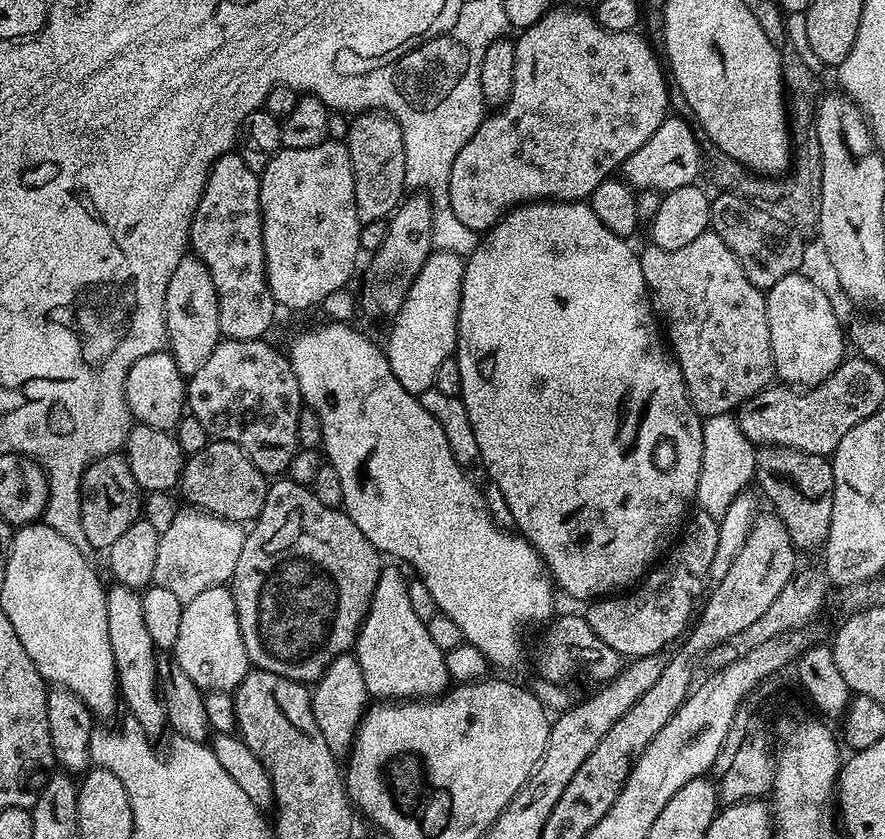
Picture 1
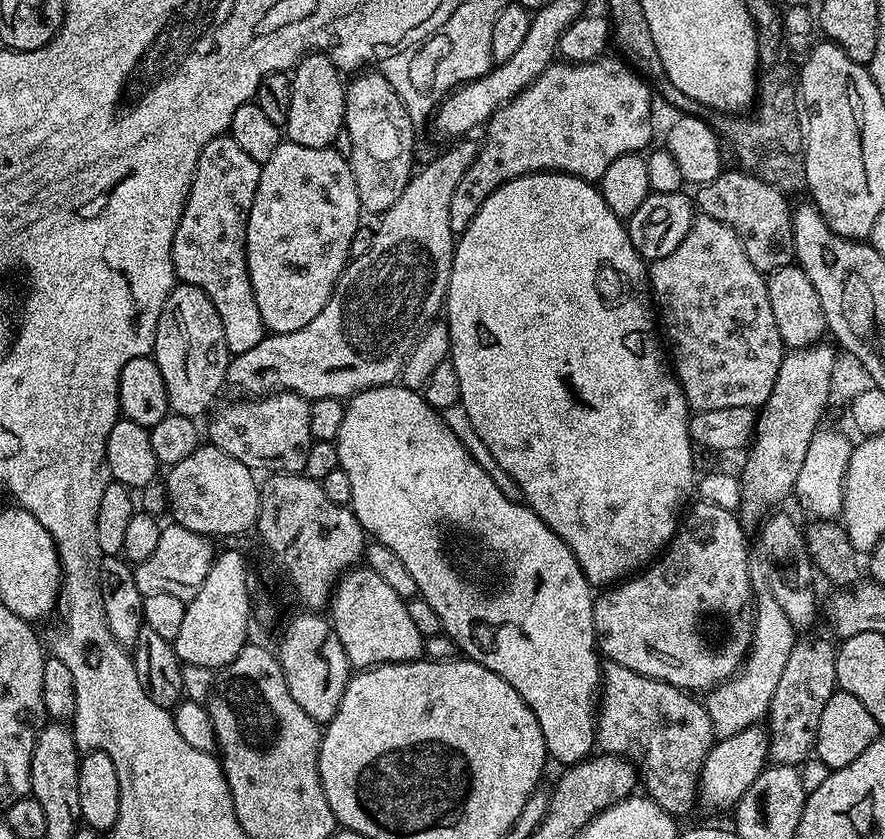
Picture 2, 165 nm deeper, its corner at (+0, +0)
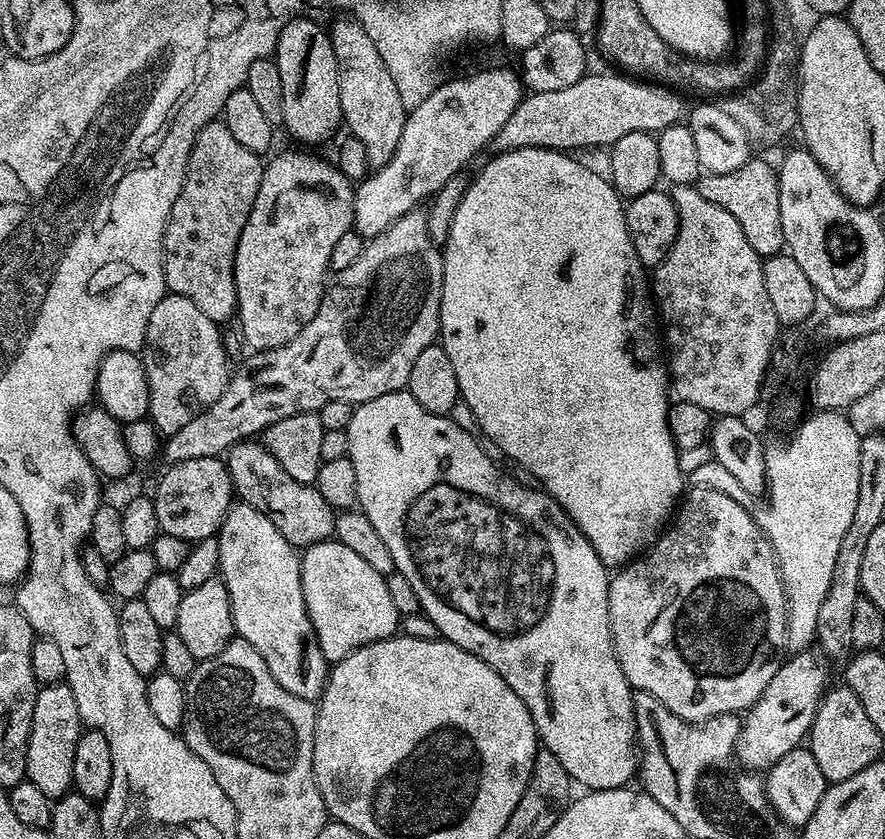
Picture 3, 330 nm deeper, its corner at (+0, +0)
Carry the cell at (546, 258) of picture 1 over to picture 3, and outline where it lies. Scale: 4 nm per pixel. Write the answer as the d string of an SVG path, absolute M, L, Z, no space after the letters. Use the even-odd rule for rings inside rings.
M511 148L508 152L501 152L493 155L493 160L490 161L476 177L471 177L468 189L465 190L462 200L458 202L458 208L454 214L454 218L450 222L448 240L442 245L444 273L442 274L440 334L438 343L441 348L446 350L450 362L454 366L454 374L458 378L460 400L463 401L466 406L470 406L470 410L473 411L477 429L479 429L481 433L484 431L518 467L525 468L525 470L537 480L533 481L535 481L543 491L547 492L548 495L559 502L564 513L580 527L582 534L590 542L590 546L594 546L594 550L598 554L598 558L601 562L604 563L605 568L609 570L619 570L623 568L625 564L632 563L637 556L641 555L641 553L661 535L662 529L669 523L670 517L673 515L674 509L677 507L678 501L685 491L686 476L683 471L680 473L680 459L682 459L682 456L676 447L676 443L672 441L670 426L668 425L670 373L666 363L665 353L662 351L662 332L658 327L658 312L654 307L653 297L650 295L650 280L646 275L646 269L644 265L640 263L638 254L634 254L634 242L630 242L630 230L626 226L626 214L624 213L626 207L625 201L622 199L620 193L613 188L611 179L604 177L603 180L594 169L587 168L584 164L579 164L572 156L575 155L555 148Z

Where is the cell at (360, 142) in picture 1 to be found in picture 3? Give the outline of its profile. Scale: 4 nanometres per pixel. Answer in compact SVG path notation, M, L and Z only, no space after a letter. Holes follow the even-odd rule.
M348 14L340 15L333 22L332 28L330 24L327 34L338 62L343 123L346 128L348 124L347 131L351 135L362 140L369 165L373 169L381 168L390 162L394 150L398 150L398 138L402 138L406 109L402 106L398 86L394 86L394 78L390 78L390 70L386 70L386 62L382 62L382 54L378 54L378 46L374 46L370 34L366 34L359 20Z

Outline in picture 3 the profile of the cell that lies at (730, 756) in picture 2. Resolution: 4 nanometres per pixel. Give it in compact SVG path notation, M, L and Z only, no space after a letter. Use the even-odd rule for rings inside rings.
M800 650L792 654L796 656L789 655L781 663L778 674L770 678L770 686L762 690L758 702L754 702L743 717L736 743L736 757L745 769L771 768L778 758L786 758L790 750L801 747L811 733L820 700L830 687L829 661L819 651L812 651Z

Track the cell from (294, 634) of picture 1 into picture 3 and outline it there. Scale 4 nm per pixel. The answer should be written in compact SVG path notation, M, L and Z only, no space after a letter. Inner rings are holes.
M252 438L240 441L228 449L226 463L235 495L243 503L266 514L266 518L278 526L282 538L295 544L297 549L303 550L309 544L317 544L332 536L336 518L326 498L322 498L313 485L294 482L294 478L290 478L290 474L278 466L278 458L274 458L274 454L270 454L263 443Z

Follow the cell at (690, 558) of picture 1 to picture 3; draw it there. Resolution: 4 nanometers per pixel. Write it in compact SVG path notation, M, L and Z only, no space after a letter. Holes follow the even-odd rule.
M692 488L687 496L679 505L667 531L647 551L637 556L632 563L625 564L609 579L608 613L614 650L622 666L622 674L626 674L628 685L635 691L658 698L658 702L662 702L662 706L666 706L666 710L670 710L678 718L689 720L691 724L699 724L722 714L747 713L752 704L758 702L762 690L770 686L770 678L778 674L786 656L784 648L788 644L788 596L784 593L784 580L780 577L780 563L776 561L774 550L764 537L764 531L756 523L755 515L751 511L748 513L749 509L745 505L709 488Z

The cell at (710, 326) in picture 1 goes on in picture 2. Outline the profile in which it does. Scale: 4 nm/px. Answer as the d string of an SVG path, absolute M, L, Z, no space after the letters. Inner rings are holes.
M697 215L692 221L686 238L682 238L678 250L674 250L674 254L666 254L666 258L651 261L648 282L652 286L654 304L658 309L659 319L662 321L663 335L670 345L670 360L674 365L676 378L680 381L680 388L683 390L685 398L688 399L689 409L701 412L702 410L730 410L730 406L753 410L763 408L766 398L770 398L770 390L774 390L774 378L778 378L778 366L782 366L786 349L782 342L782 334L778 334L778 322L774 322L774 310L770 310L770 294L765 273L758 271L754 262L750 262L750 258L746 258L746 250L738 238L738 234L734 234L734 230L730 230L730 226L726 226L714 218Z

